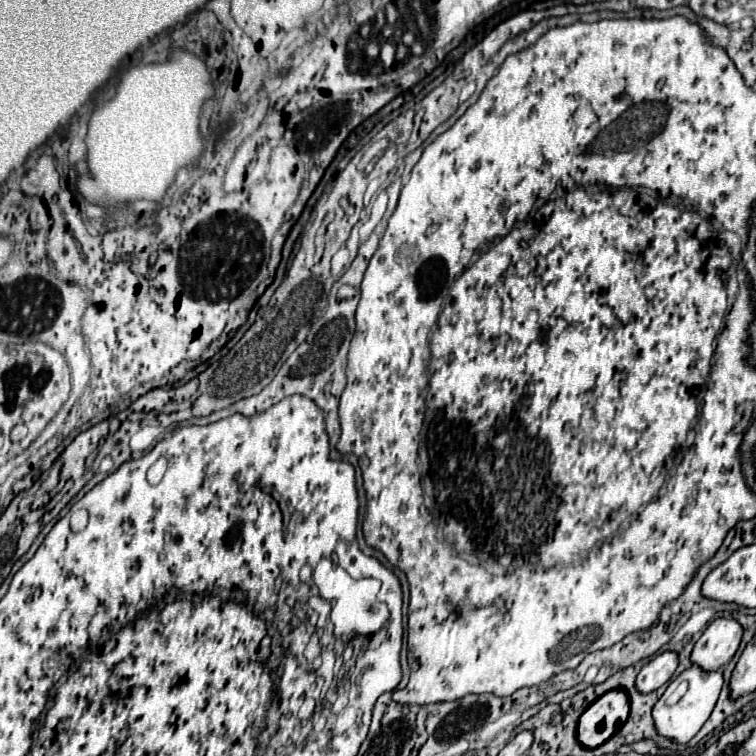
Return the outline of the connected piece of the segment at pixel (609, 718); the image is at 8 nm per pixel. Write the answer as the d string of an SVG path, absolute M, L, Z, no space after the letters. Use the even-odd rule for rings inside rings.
M611 690L603 694L595 704L591 704L579 718L577 736L579 742L587 748L597 748L605 740L609 740L627 720L629 716L629 700L627 692L623 690ZM599 724L605 724L605 728L599 732Z

